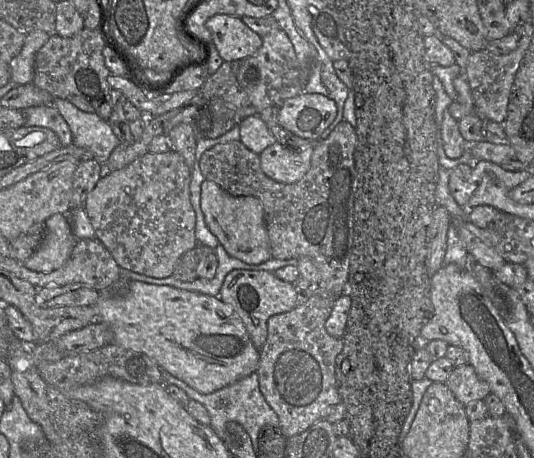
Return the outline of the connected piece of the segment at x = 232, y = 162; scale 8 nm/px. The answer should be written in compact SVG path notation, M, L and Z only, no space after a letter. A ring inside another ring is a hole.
M343 119L338 124L334 126L327 138L323 140L316 140L316 143L313 147L313 152L311 156L311 164L307 173L295 183L280 183L268 177L261 169L259 155L248 149L241 141L229 141L227 143L217 144L210 149L206 150L200 160L199 166L201 173L205 179L214 181L218 184L224 191L228 192L234 196L254 196L257 197L263 206L264 210L264 221L267 229L270 251L272 258L275 259L300 259L300 258L309 258L317 266L321 281L318 286L313 286L313 292L325 295L334 301L336 301L343 294L347 295L347 284L349 276L349 267L351 262L351 254L353 250L353 227L354 227L354 203L356 198L357 191L357 175L354 163L354 151L357 145L357 133L355 127L349 124L348 121Z

